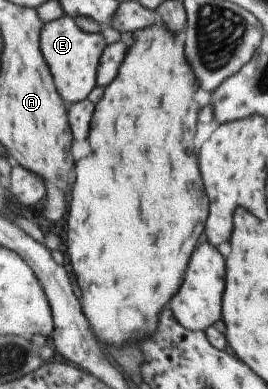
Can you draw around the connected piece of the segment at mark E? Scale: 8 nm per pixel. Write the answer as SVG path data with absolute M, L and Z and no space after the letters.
M62 16L42 25L38 33L38 49L42 52L44 63L50 71L50 77L62 101L66 103L82 101L94 89L98 57L102 55L104 47L104 39L100 33L80 31L71 17Z

